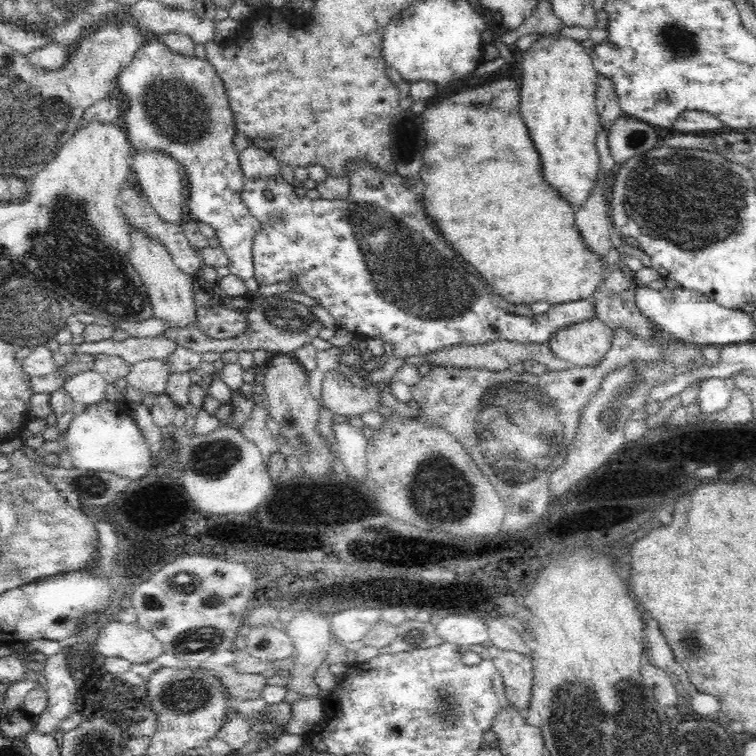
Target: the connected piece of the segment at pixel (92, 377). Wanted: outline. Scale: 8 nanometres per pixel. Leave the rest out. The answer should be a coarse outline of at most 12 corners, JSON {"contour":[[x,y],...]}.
{"contour":[[82,371],[65,382],[77,407],[105,398],[107,380]]}

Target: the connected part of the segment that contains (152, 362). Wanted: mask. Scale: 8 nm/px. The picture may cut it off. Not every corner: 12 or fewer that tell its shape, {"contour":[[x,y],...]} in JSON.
{"contour":[[166,359],[133,364],[126,380],[143,394],[162,394],[170,369]]}

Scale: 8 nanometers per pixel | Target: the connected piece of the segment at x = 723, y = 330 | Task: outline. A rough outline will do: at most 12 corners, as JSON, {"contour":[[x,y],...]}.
{"contour":[[636,288],[638,308],[684,343],[750,341],[754,319],[701,293]]}

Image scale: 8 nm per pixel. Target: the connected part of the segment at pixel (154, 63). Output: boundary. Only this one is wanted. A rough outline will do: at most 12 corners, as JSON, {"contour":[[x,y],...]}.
{"contour":[[158,36],[117,76],[134,151],[188,179],[230,274],[253,284],[260,223],[226,87]]}

